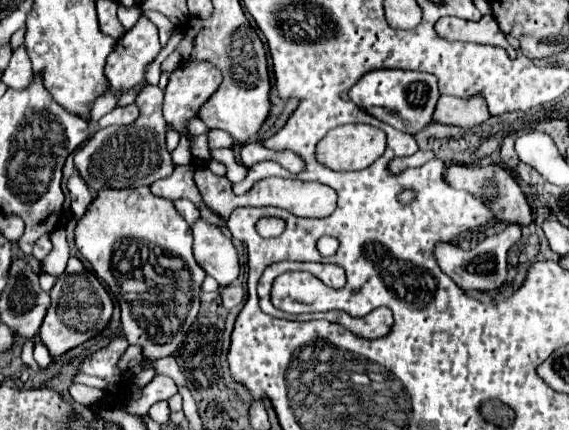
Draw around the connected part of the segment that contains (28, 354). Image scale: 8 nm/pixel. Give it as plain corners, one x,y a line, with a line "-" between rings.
33,338
27,339
22,348
21,359
24,364
29,365
29,367
31,367
33,370
40,371
41,370
40,367
33,358
33,348
34,348

